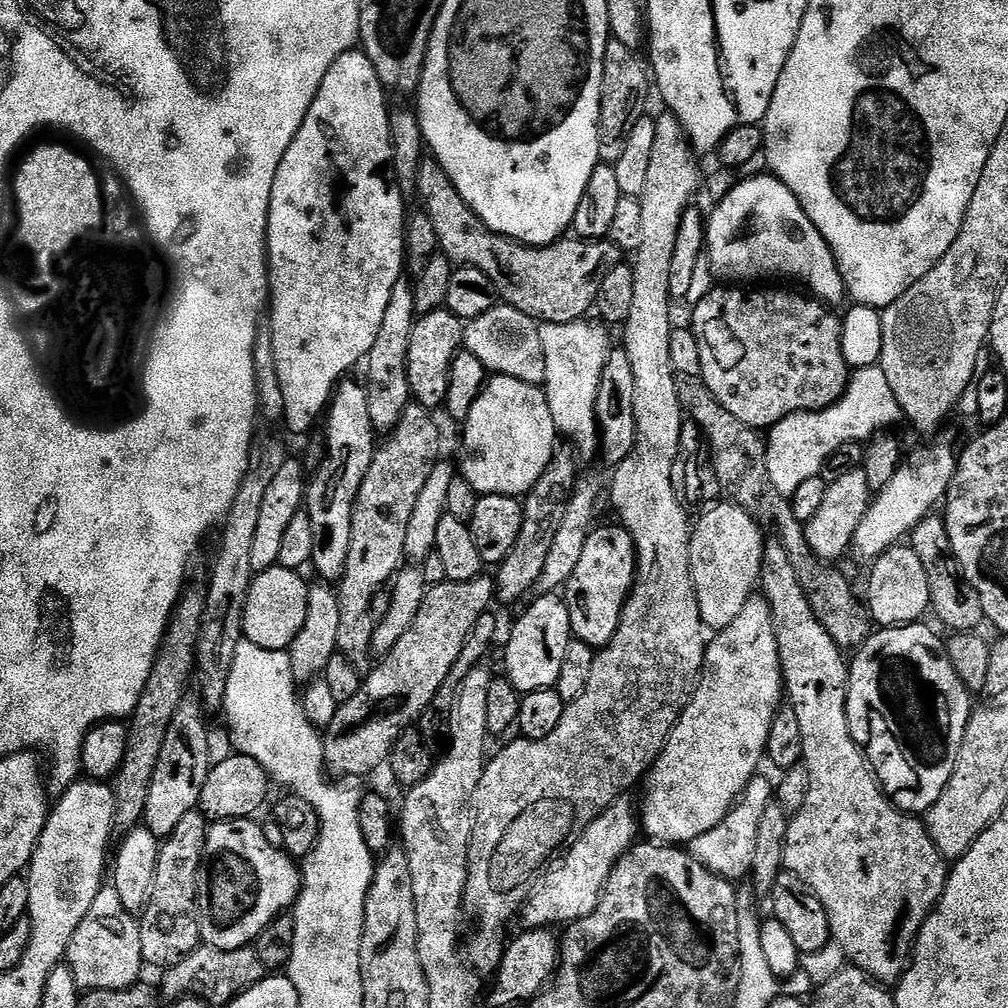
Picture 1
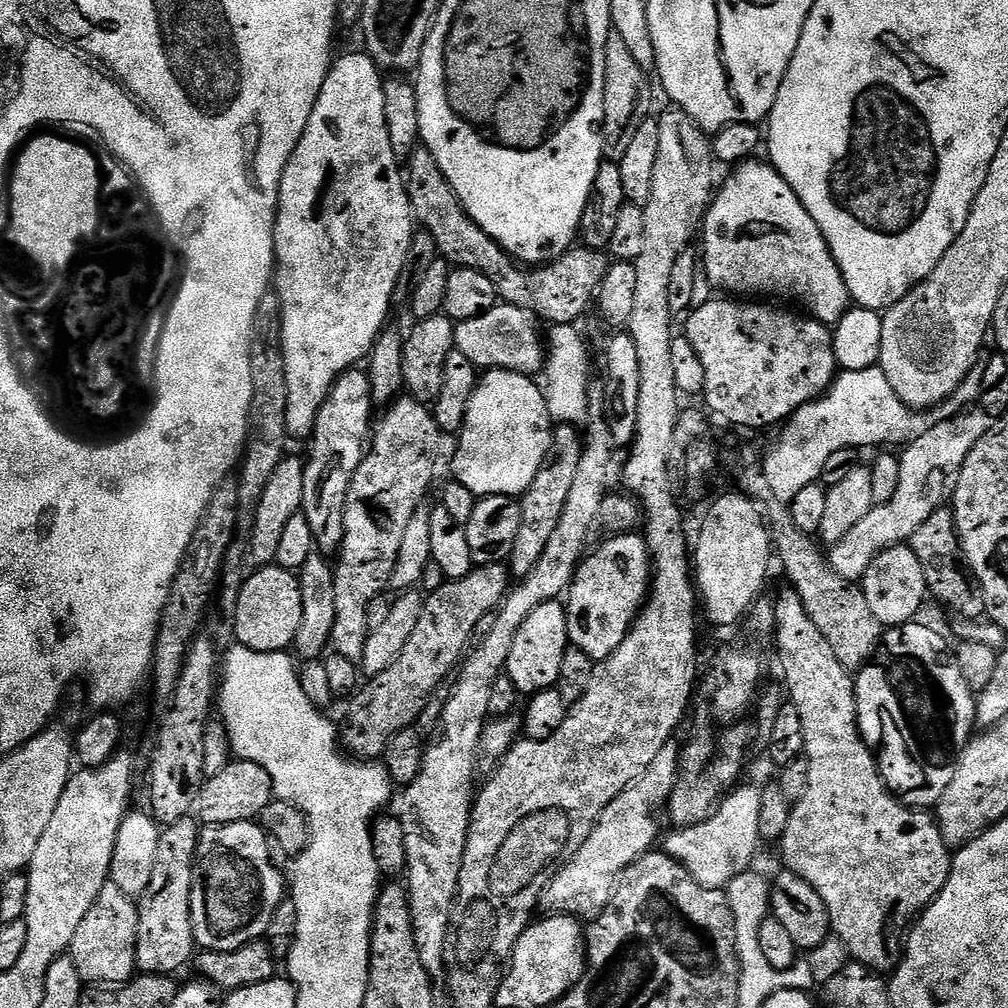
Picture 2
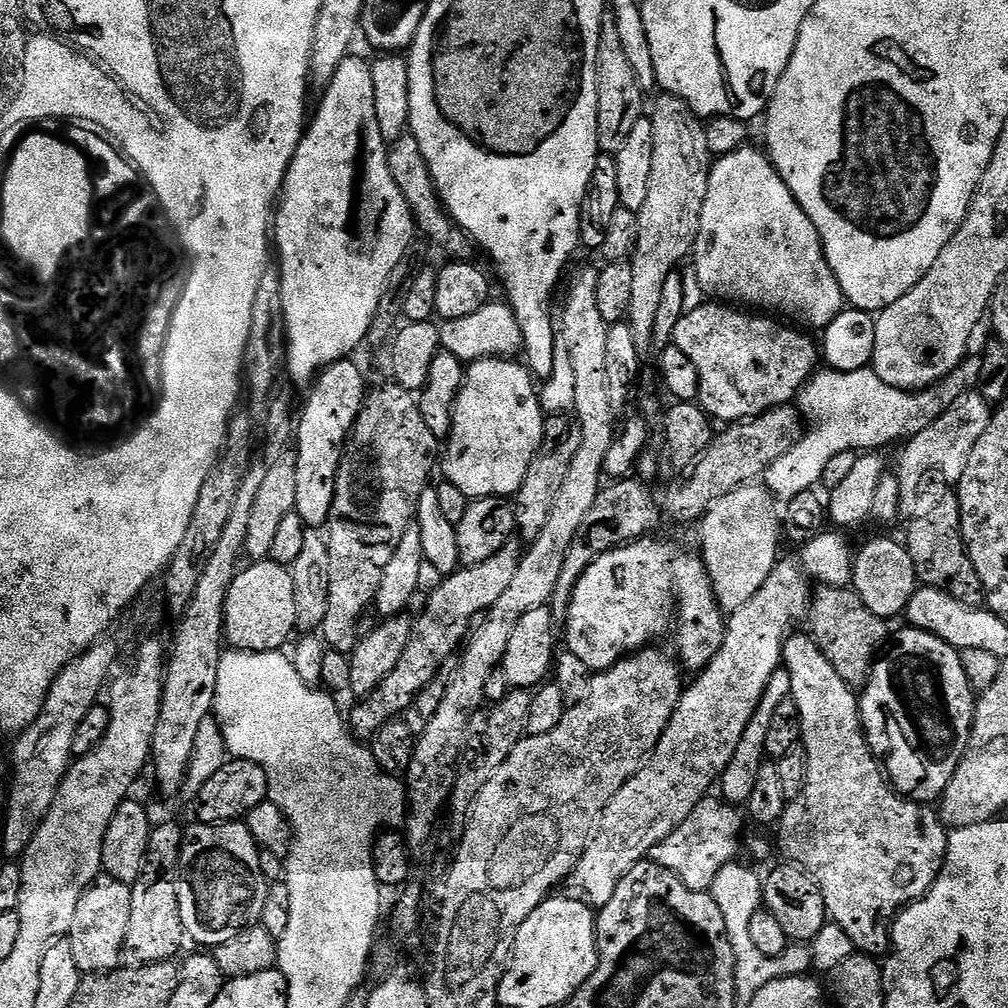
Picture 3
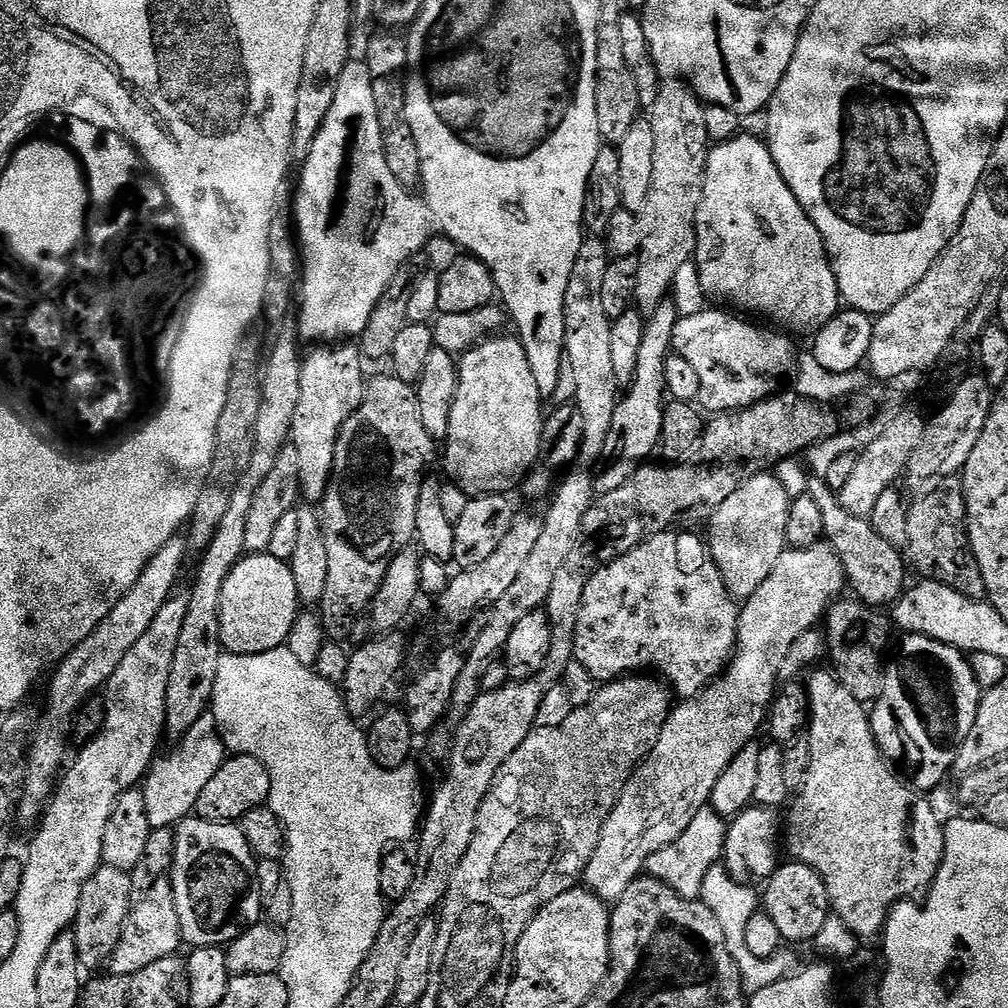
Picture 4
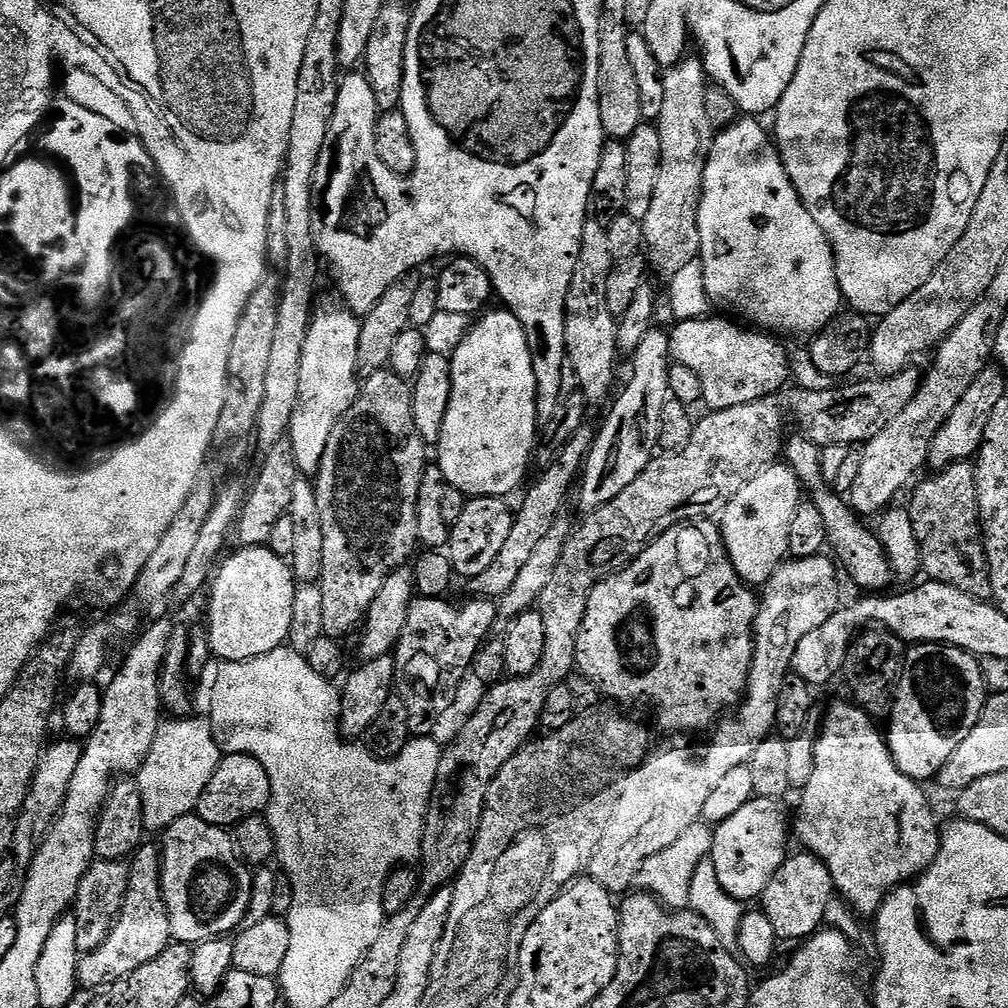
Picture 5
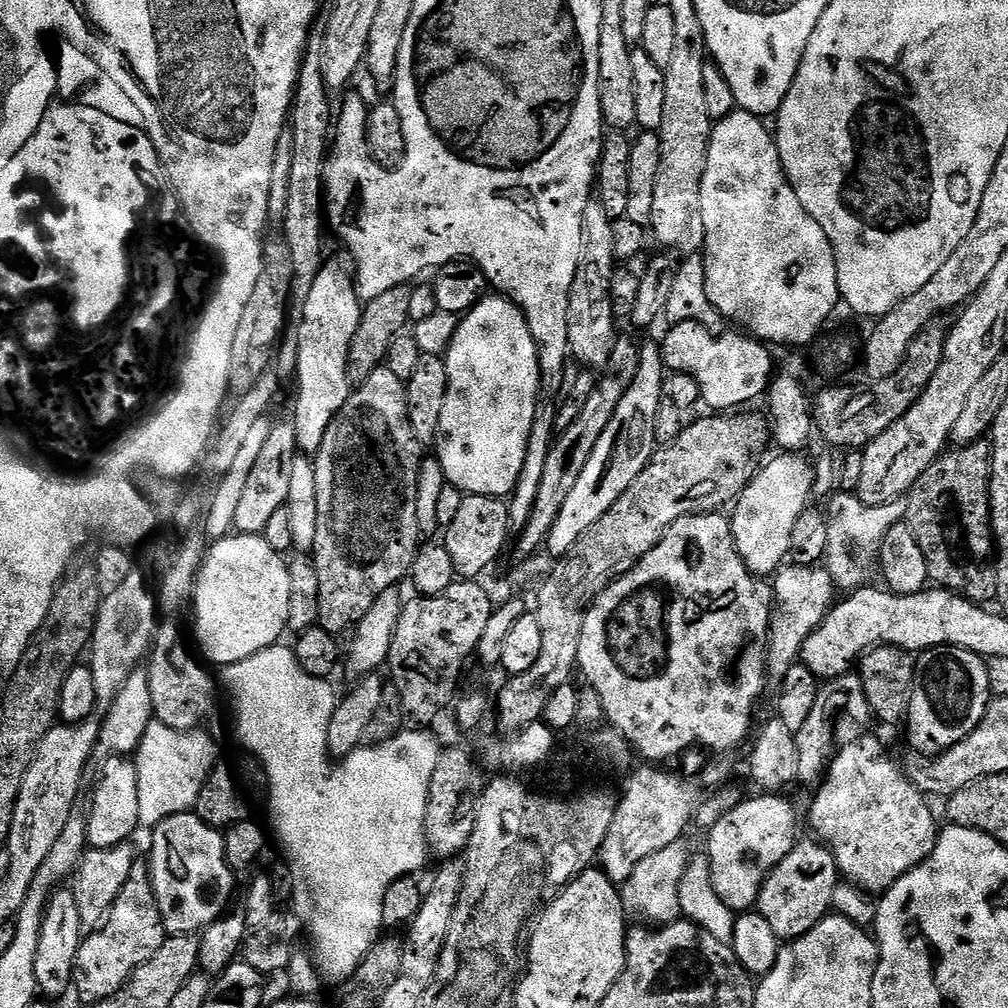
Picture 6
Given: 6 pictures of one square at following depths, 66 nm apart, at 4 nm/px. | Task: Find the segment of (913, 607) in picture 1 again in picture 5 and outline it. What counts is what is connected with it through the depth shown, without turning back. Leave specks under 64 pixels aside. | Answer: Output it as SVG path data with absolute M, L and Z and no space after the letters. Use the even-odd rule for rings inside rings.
M803 434L789 435L784 441L782 453L783 463L800 479L800 487L806 493L807 499L818 506L826 525L827 547L834 557L837 565L842 569L843 575L853 580L868 594L880 594L885 591L888 583L893 583L894 577L890 570L890 562L886 558L886 550L882 542L876 537L871 527L867 528L865 521L853 510L851 503L841 493L833 490L824 467L822 449L810 438Z

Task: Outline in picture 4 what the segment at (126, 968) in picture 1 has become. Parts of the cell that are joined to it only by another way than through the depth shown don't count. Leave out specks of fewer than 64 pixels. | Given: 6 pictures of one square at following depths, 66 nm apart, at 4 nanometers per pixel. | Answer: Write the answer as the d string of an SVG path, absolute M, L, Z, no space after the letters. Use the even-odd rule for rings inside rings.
M107 866L99 870L82 886L82 898L78 898L78 914L71 929L72 937L78 946L81 969L100 968L109 963L122 938L124 923L128 921L130 910L131 875L117 868Z

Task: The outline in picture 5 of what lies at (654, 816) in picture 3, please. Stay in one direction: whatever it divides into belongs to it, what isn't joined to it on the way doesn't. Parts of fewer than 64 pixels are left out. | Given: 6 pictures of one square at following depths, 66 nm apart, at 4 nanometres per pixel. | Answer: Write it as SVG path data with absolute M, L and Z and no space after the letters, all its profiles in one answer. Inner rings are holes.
M828 554L801 560L788 558L776 567L776 573L768 579L767 584L763 585L762 595L758 600L756 625L752 628L754 650L752 668L748 672L748 690L735 709L736 720L724 718L715 725L711 733L712 741L709 742L708 749L701 754L700 760L695 760L684 748L664 748L661 752L653 751L648 759L643 760L629 774L622 786L618 806L614 806L614 814L610 814L606 834L602 834L602 842L598 842L598 850L594 850L590 865L591 879L600 883L606 891L613 894L627 893L635 885L638 870L642 870L642 862L646 862L646 858L650 858L653 854L666 850L666 846L678 842L678 838L682 838L682 834L686 834L686 830L690 830L690 826L701 819L706 798L713 793L714 786L734 767L747 765L754 750L758 750L758 746L762 746L762 742L773 735L776 726L778 689L790 674L794 650L798 650L798 642L802 642L802 638L806 638L810 630L830 622L833 614L841 608L839 579L841 580L838 575L838 565Z

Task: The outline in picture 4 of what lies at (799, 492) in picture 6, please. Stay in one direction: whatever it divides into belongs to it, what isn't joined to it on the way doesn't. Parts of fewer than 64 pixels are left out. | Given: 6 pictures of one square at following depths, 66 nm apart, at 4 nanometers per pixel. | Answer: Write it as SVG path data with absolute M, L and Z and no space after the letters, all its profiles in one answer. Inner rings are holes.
M775 474L751 476L707 521L706 543L726 582L728 592L743 602L770 578L770 570L786 550L786 518L790 497Z

